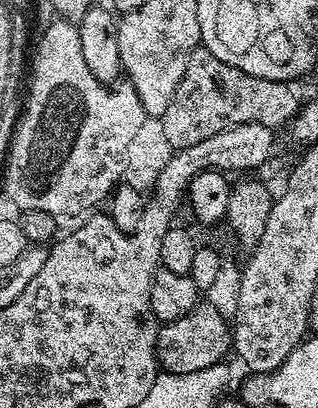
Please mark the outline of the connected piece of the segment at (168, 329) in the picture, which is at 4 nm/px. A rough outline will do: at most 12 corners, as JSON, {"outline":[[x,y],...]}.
{"outline":[[204,302],[159,325],[156,363],[194,374],[225,359],[230,324]]}

